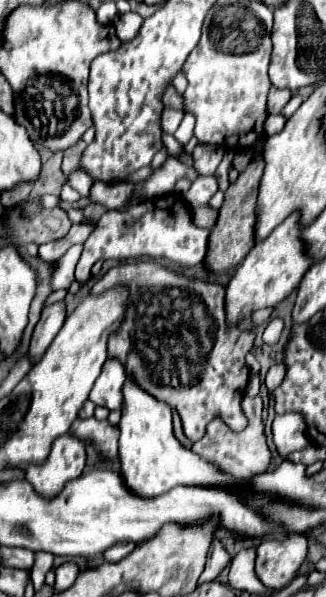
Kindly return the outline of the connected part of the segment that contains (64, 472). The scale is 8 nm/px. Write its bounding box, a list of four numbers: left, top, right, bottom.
[23,434,85,498]

